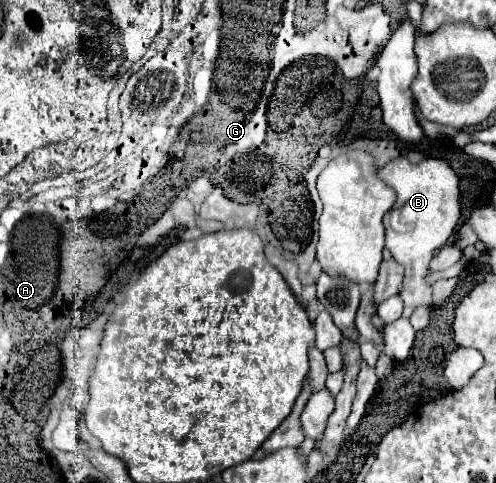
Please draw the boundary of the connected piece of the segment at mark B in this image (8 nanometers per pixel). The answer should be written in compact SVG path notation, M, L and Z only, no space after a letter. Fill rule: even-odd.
M406 158L390 160L378 170L378 178L386 182L396 192L394 206L384 216L384 226L388 232L388 250L394 260L404 266L404 284L400 296L404 300L404 318L410 318L414 308L430 304L432 288L424 282L428 274L428 264L438 248L442 248L460 218L460 190L458 176L442 158L424 158L418 164Z

